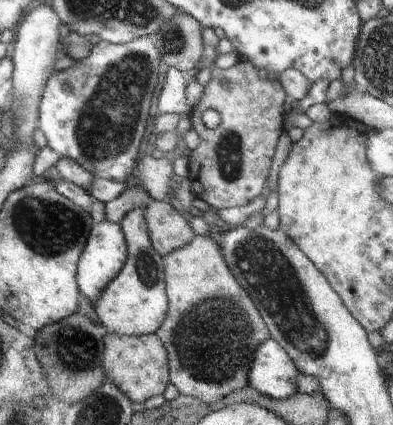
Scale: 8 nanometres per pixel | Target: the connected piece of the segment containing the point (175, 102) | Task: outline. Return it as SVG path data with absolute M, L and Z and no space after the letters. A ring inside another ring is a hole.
M170 67L166 72L164 88L158 96L158 115L180 114L185 119L192 113L186 100L186 87L189 75L178 68Z

